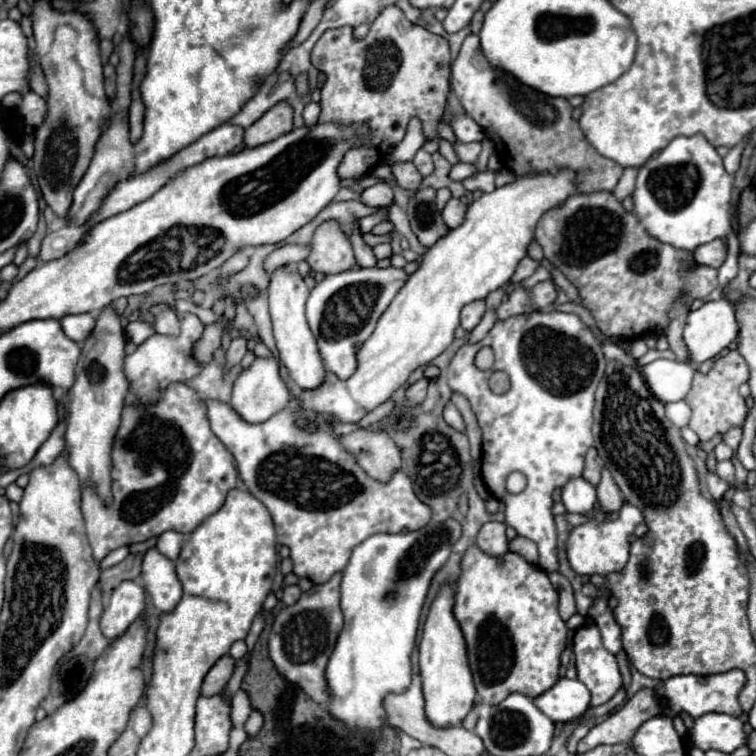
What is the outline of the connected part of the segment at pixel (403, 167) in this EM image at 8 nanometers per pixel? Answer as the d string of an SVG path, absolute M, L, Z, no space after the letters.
M396 163L392 165L392 173L396 175L398 185L402 185L404 189L416 191L420 187L422 175L418 173L418 169L414 167L414 163Z

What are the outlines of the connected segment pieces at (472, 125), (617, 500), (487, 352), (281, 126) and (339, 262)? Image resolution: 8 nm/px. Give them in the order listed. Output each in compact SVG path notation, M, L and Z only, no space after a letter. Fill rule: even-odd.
M468 115L456 117L452 121L452 129L458 137L458 143L470 143L470 141L482 141L484 139L482 127L476 121L472 121Z
M606 467L602 469L602 481L598 485L598 503L604 513L618 511L624 505L620 489L618 485L614 485L614 479L610 477L610 471Z
M482 347L482 349L478 351L478 355L476 355L476 367L478 367L478 369L490 369L492 363L494 363L494 353L492 353L492 349Z
M280 101L246 129L244 133L246 147L258 147L288 133L292 129L292 117L294 117L292 105L288 101Z
M324 221L310 241L308 265L316 273L342 273L348 271L356 261L352 245L338 221Z

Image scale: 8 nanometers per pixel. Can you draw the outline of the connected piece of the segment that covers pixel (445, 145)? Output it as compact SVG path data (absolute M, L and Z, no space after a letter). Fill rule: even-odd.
M441 139L439 143L439 148L438 148L439 153L445 157L452 165L455 165L459 162L459 158L457 157L453 144L450 142Z

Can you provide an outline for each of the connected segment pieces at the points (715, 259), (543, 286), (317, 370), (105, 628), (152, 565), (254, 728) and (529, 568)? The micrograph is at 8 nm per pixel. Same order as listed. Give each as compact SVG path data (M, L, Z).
M714 239L714 241L706 243L706 245L700 245L694 251L694 259L696 259L696 263L702 263L702 265L718 269L726 261L726 245L724 245L724 241Z
M542 281L534 285L528 293L530 293L530 305L534 305L534 309L548 309L556 299L556 285L552 281Z
M278 267L272 273L270 285L268 285L268 301L270 301L270 315L274 325L274 339L280 353L280 361L286 365L290 379L300 389L316 389L326 377L326 369L322 365L318 345L314 341L314 335L310 333L306 315L304 315L308 295L310 295L310 289L306 287L300 273L290 273L284 267Z
M122 581L106 601L100 629L108 639L120 637L144 611L146 591L136 581Z
M150 547L144 555L140 579L160 613L172 611L182 599L182 585L174 573L174 563L160 555L156 547Z
M256 709L250 713L250 717L244 723L244 729L248 733L248 737L254 737L254 733L258 733L258 729L262 729L262 713L258 713Z
M472 545L466 549L460 561L460 577L454 591L454 617L464 633L468 663L472 669L474 685L484 703L498 705L510 693L522 693L536 699L558 681L560 655L566 647L566 623L558 615L558 593L552 587L548 575L538 565L528 563L518 553L504 553L502 557L490 557Z

